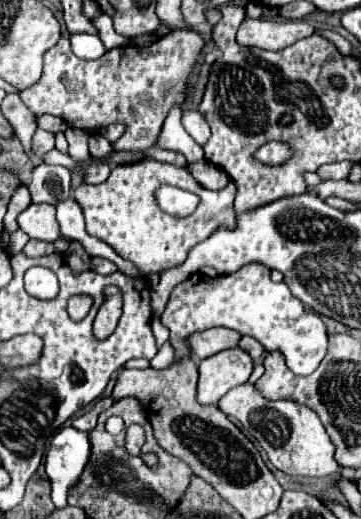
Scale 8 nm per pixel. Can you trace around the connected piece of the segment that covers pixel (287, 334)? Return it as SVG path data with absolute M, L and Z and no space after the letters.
M245 264L233 274L209 278L205 274L193 274L173 288L161 324L169 328L169 344L175 348L175 360L193 358L189 348L189 336L213 327L227 327L257 338L267 352L281 350L287 358L293 374L311 374L327 352L327 326L323 318L299 304L285 284L271 280L271 270L265 264Z

